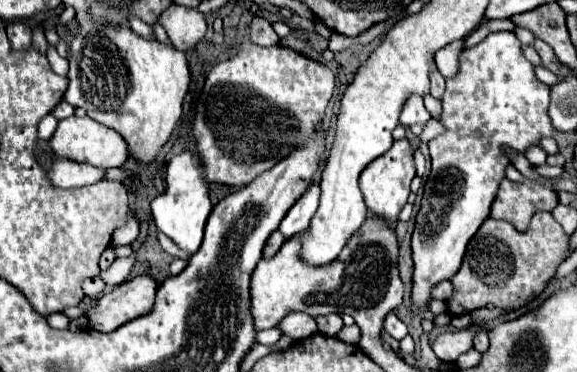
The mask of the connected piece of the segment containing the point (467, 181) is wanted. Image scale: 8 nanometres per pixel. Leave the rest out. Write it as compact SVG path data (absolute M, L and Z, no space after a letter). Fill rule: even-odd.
M493 32L477 46L465 48L459 56L459 72L447 80L441 102L443 112L439 116L439 122L445 126L445 132L429 142L433 168L425 184L421 210L417 214L417 224L411 238L415 262L413 302L419 306L425 306L431 300L429 292L437 282L449 280L455 270L459 270L467 242L489 218L489 210L497 196L499 184L505 178L505 170L511 166L507 150L525 154L529 148L539 146L541 138L553 138L559 134L549 118L551 90L537 80L535 68L521 54L519 40L513 32Z

